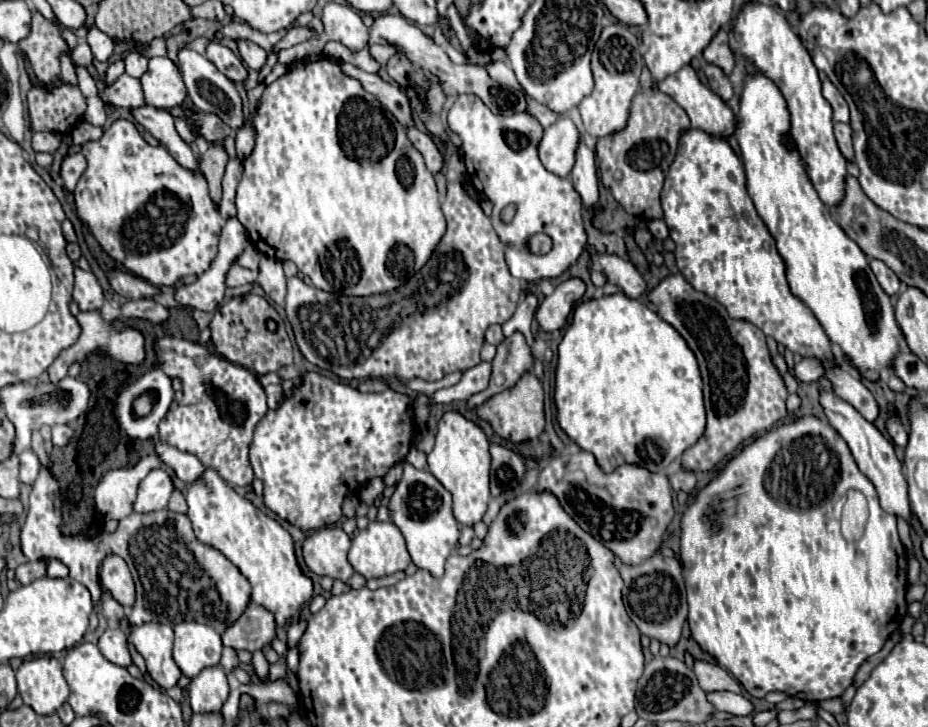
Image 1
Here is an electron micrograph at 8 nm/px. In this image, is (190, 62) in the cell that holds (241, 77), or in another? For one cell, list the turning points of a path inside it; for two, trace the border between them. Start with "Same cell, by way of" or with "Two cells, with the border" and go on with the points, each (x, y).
Two cells, with the border (207, 57), (227, 79), (234, 82)

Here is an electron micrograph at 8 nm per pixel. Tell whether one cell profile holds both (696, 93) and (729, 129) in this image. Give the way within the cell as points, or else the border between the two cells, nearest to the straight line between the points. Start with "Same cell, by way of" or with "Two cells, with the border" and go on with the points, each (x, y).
Same cell, by way of (716, 106), (721, 122)

